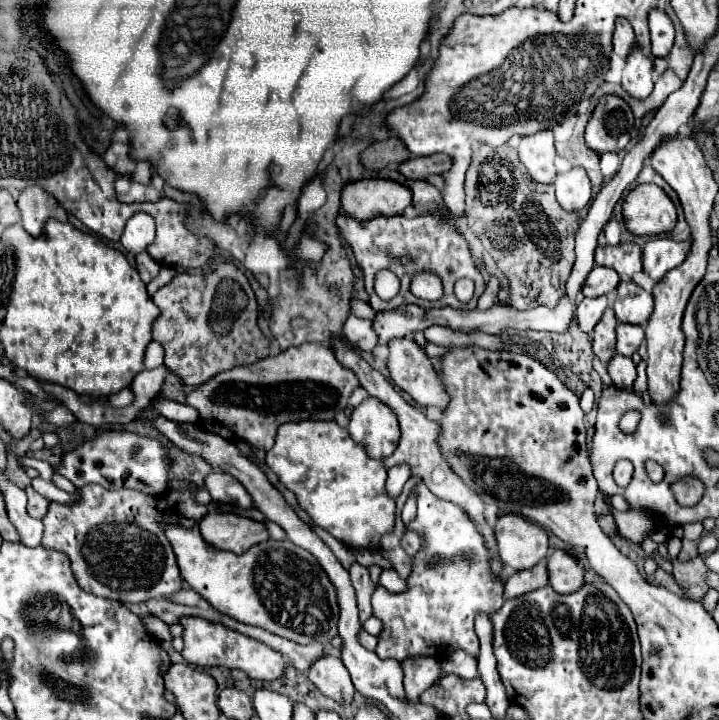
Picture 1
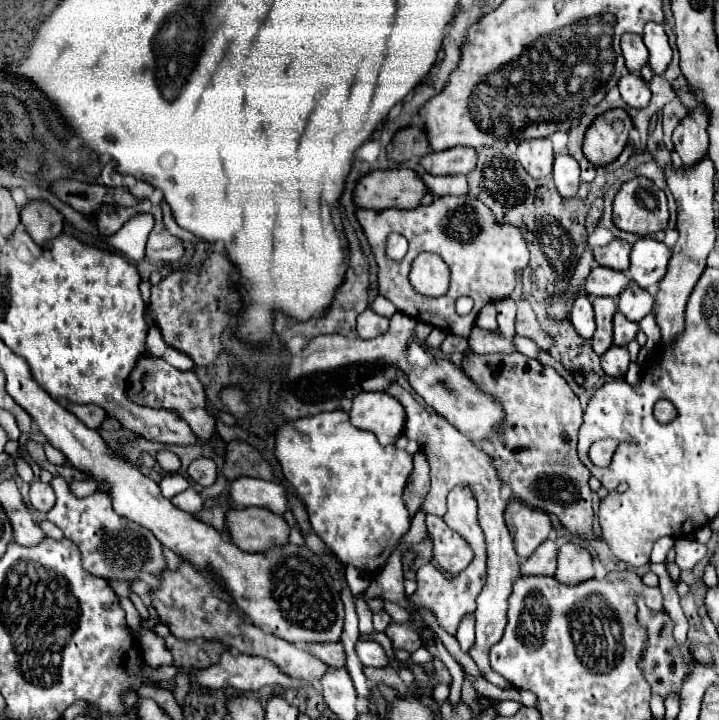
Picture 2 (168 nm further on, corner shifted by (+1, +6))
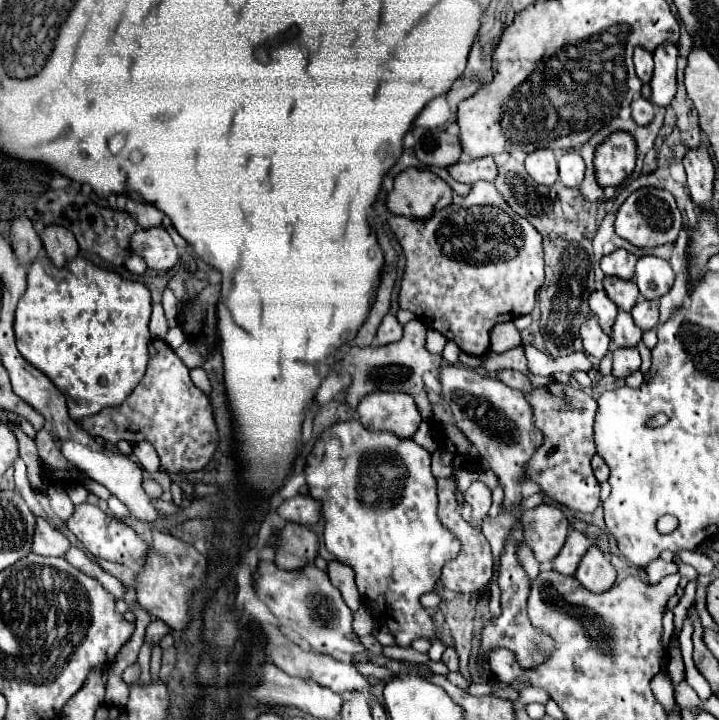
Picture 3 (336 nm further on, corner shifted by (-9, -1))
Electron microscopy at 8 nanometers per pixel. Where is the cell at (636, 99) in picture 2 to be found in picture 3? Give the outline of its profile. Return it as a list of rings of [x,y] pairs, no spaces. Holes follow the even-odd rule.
[[[641,95],[635,97],[635,101],[631,101],[631,111],[637,125],[647,125],[655,117],[655,105],[651,105],[651,101],[643,99]]]

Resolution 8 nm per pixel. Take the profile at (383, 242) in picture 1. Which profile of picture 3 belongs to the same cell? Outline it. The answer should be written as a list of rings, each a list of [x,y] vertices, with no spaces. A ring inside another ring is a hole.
[[[473,183],[471,195],[453,201],[427,219],[391,217],[389,227],[407,257],[399,307],[455,341],[461,351],[485,355],[493,325],[513,321],[535,307],[537,291],[545,281],[541,235],[507,207],[493,183]]]

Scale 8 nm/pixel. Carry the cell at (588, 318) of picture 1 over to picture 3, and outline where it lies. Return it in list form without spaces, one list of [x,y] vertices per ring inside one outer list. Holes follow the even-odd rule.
[[[597,317],[587,319],[587,321],[581,325],[579,335],[581,335],[581,341],[583,341],[585,353],[589,353],[591,357],[603,359],[603,357],[609,353],[611,339],[609,339],[609,337],[603,333],[603,329],[599,327]]]

